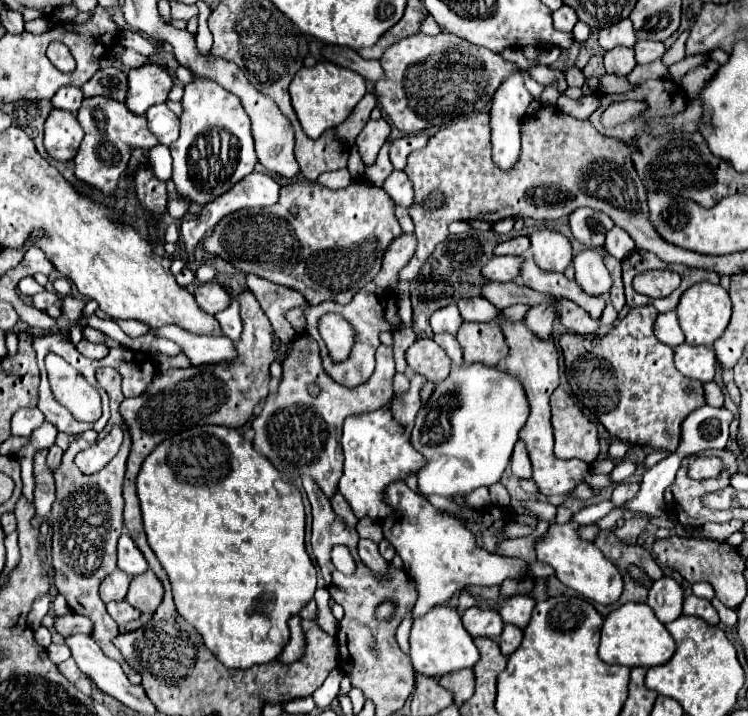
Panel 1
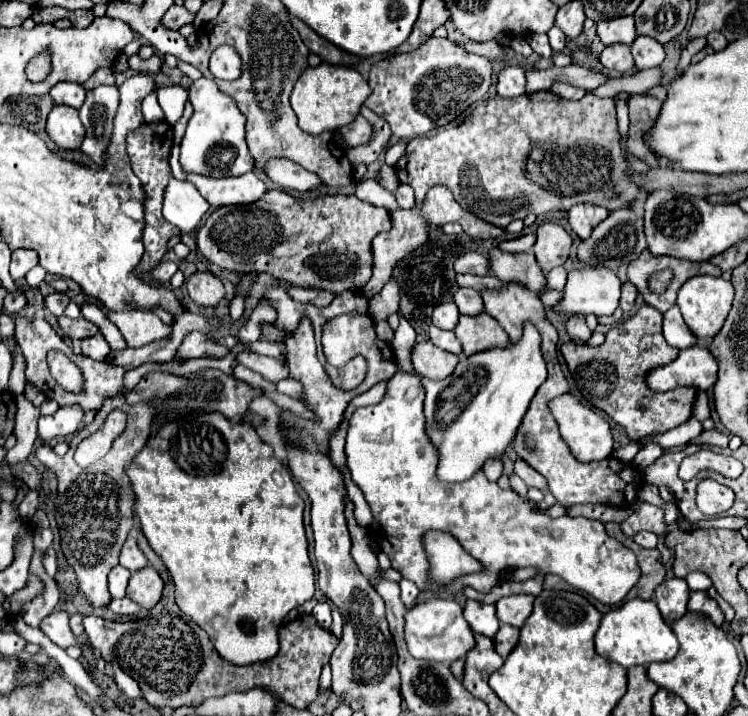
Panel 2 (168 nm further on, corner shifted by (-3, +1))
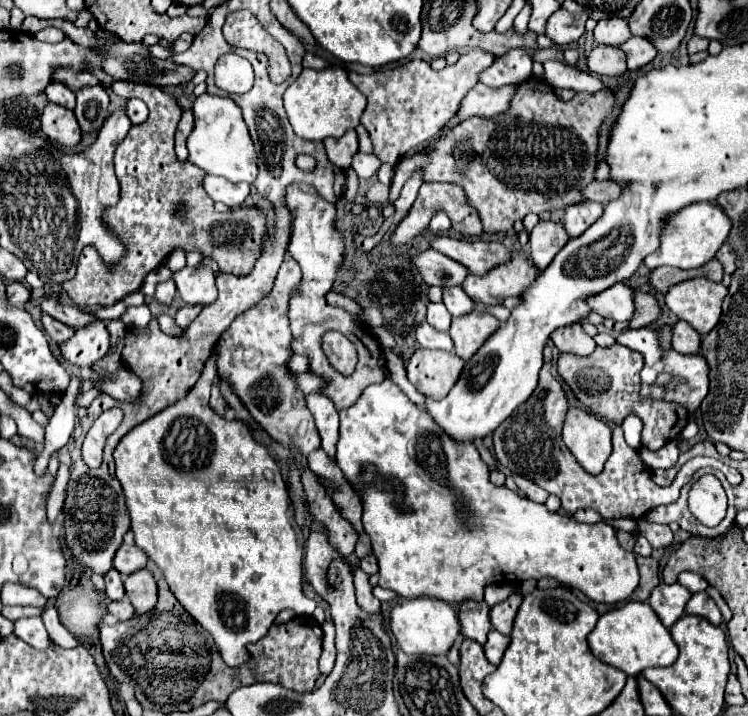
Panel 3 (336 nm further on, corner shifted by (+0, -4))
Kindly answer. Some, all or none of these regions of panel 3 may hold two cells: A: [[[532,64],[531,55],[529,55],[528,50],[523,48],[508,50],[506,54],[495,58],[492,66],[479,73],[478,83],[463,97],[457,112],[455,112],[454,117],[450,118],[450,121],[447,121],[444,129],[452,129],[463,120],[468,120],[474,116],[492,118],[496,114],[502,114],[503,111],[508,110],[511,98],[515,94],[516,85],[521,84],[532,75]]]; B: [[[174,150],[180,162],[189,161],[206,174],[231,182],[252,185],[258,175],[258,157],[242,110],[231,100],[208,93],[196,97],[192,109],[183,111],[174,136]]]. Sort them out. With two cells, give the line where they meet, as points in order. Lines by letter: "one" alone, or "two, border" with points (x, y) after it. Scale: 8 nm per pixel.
A: two, border (478, 83), (482, 82), (491, 87), (507, 84), (515, 85)
B: two, border (192, 109), (193, 128), (185, 143), (188, 160)

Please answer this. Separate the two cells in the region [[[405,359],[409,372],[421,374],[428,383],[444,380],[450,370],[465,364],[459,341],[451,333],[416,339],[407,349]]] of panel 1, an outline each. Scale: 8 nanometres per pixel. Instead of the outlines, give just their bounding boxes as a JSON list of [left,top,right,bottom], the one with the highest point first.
[[432,333,465,368],[405,338,453,383]]

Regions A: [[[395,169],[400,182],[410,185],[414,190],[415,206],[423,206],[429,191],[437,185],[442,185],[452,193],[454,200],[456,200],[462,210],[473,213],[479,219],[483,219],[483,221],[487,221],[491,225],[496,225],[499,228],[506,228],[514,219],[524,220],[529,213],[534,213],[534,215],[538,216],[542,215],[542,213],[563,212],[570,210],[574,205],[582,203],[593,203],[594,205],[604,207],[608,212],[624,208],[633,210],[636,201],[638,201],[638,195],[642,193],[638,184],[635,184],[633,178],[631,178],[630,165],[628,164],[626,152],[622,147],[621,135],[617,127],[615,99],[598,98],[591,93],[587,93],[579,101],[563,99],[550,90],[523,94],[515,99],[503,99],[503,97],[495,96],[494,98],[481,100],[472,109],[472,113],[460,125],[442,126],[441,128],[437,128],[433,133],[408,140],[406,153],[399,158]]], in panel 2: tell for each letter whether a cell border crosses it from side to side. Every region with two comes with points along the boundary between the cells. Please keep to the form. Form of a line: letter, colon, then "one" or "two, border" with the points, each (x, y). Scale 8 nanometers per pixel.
A: one

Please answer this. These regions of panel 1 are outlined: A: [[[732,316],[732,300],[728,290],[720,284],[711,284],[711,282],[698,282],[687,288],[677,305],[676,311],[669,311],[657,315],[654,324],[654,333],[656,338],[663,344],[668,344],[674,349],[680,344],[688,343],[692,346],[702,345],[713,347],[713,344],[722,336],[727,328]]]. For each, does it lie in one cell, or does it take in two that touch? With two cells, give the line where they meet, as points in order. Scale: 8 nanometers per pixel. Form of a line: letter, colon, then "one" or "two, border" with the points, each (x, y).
A: two, border (676, 311), (680, 330), (686, 342)

